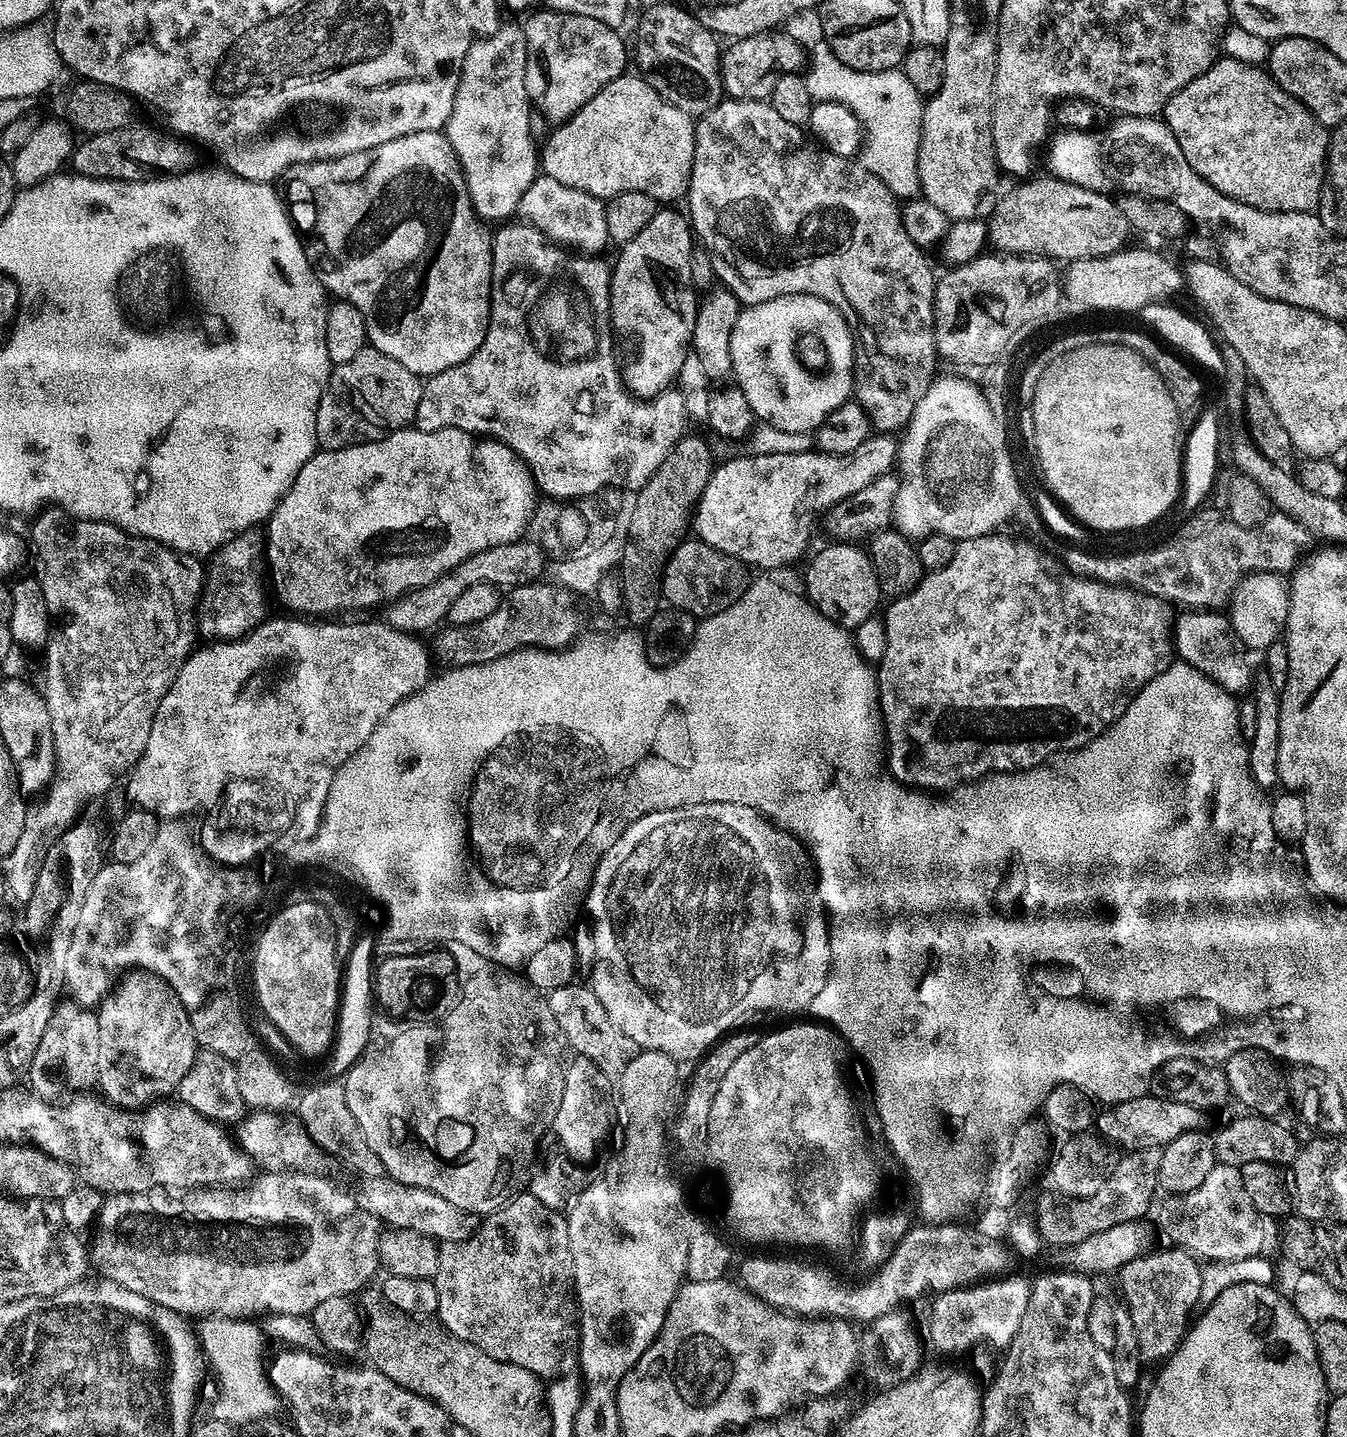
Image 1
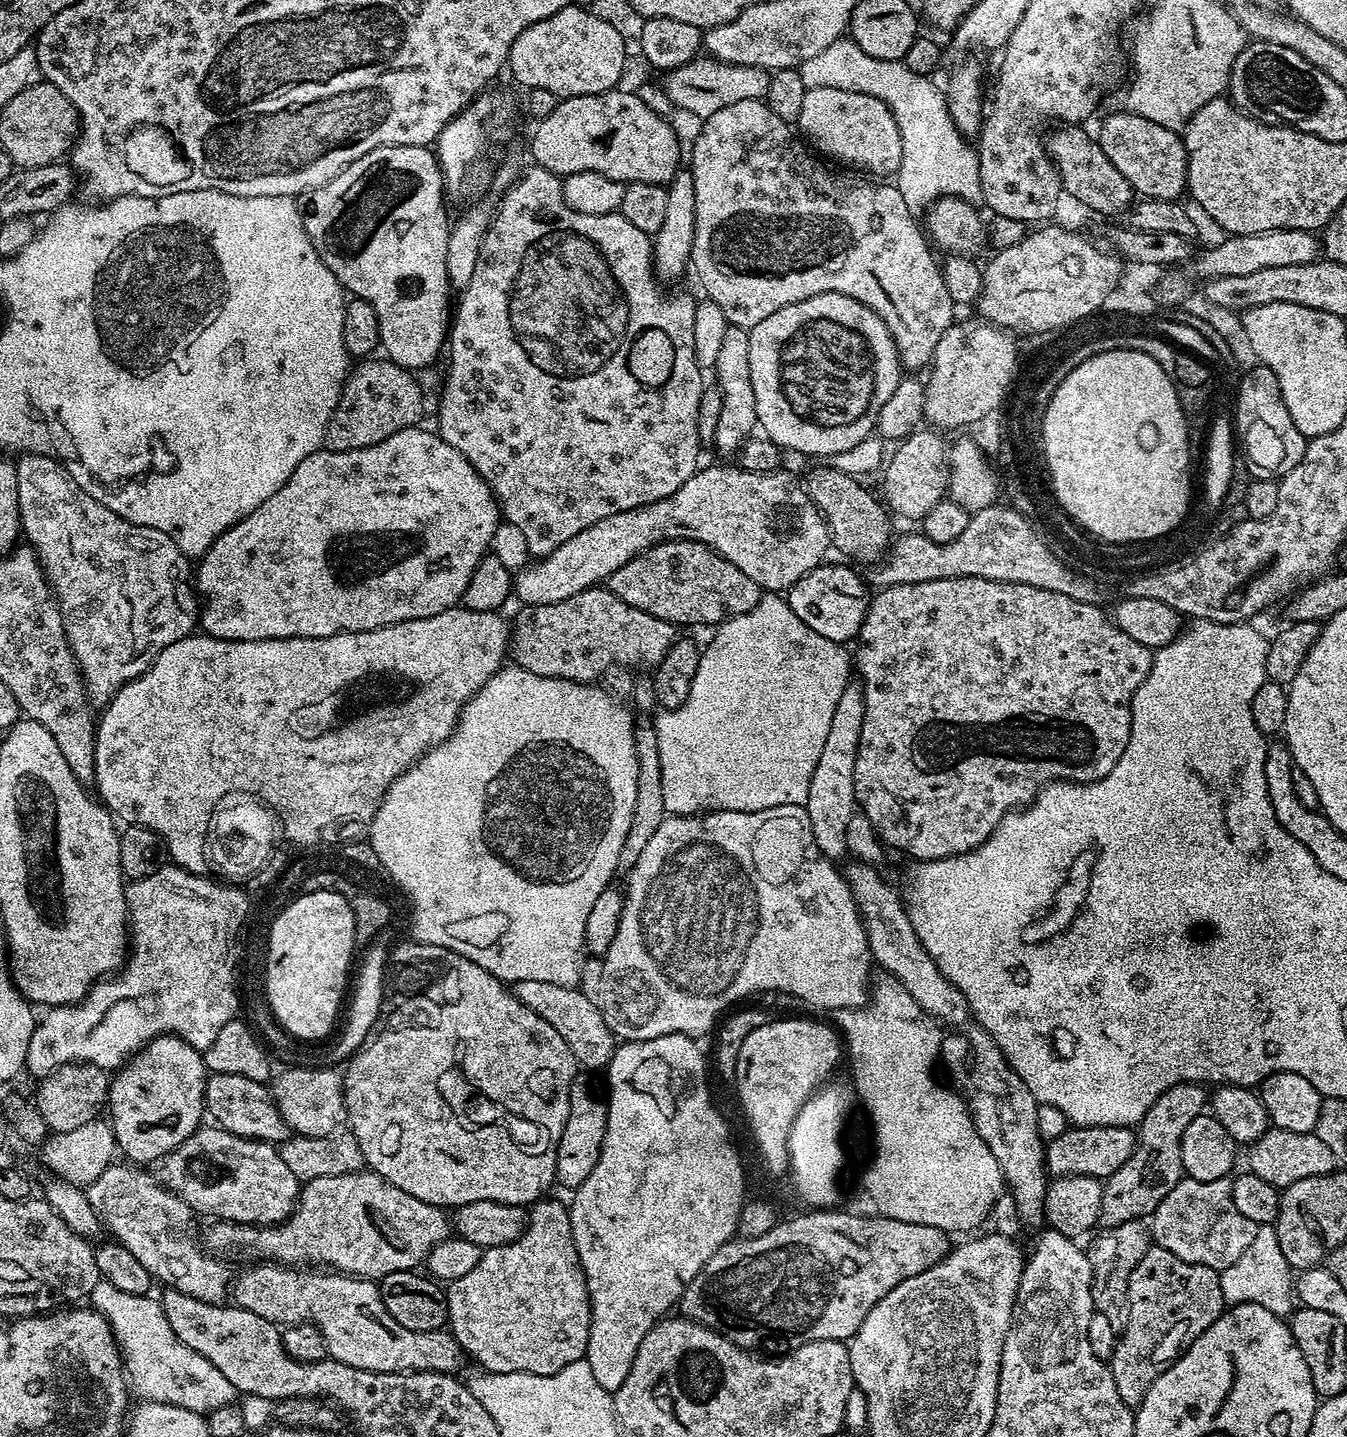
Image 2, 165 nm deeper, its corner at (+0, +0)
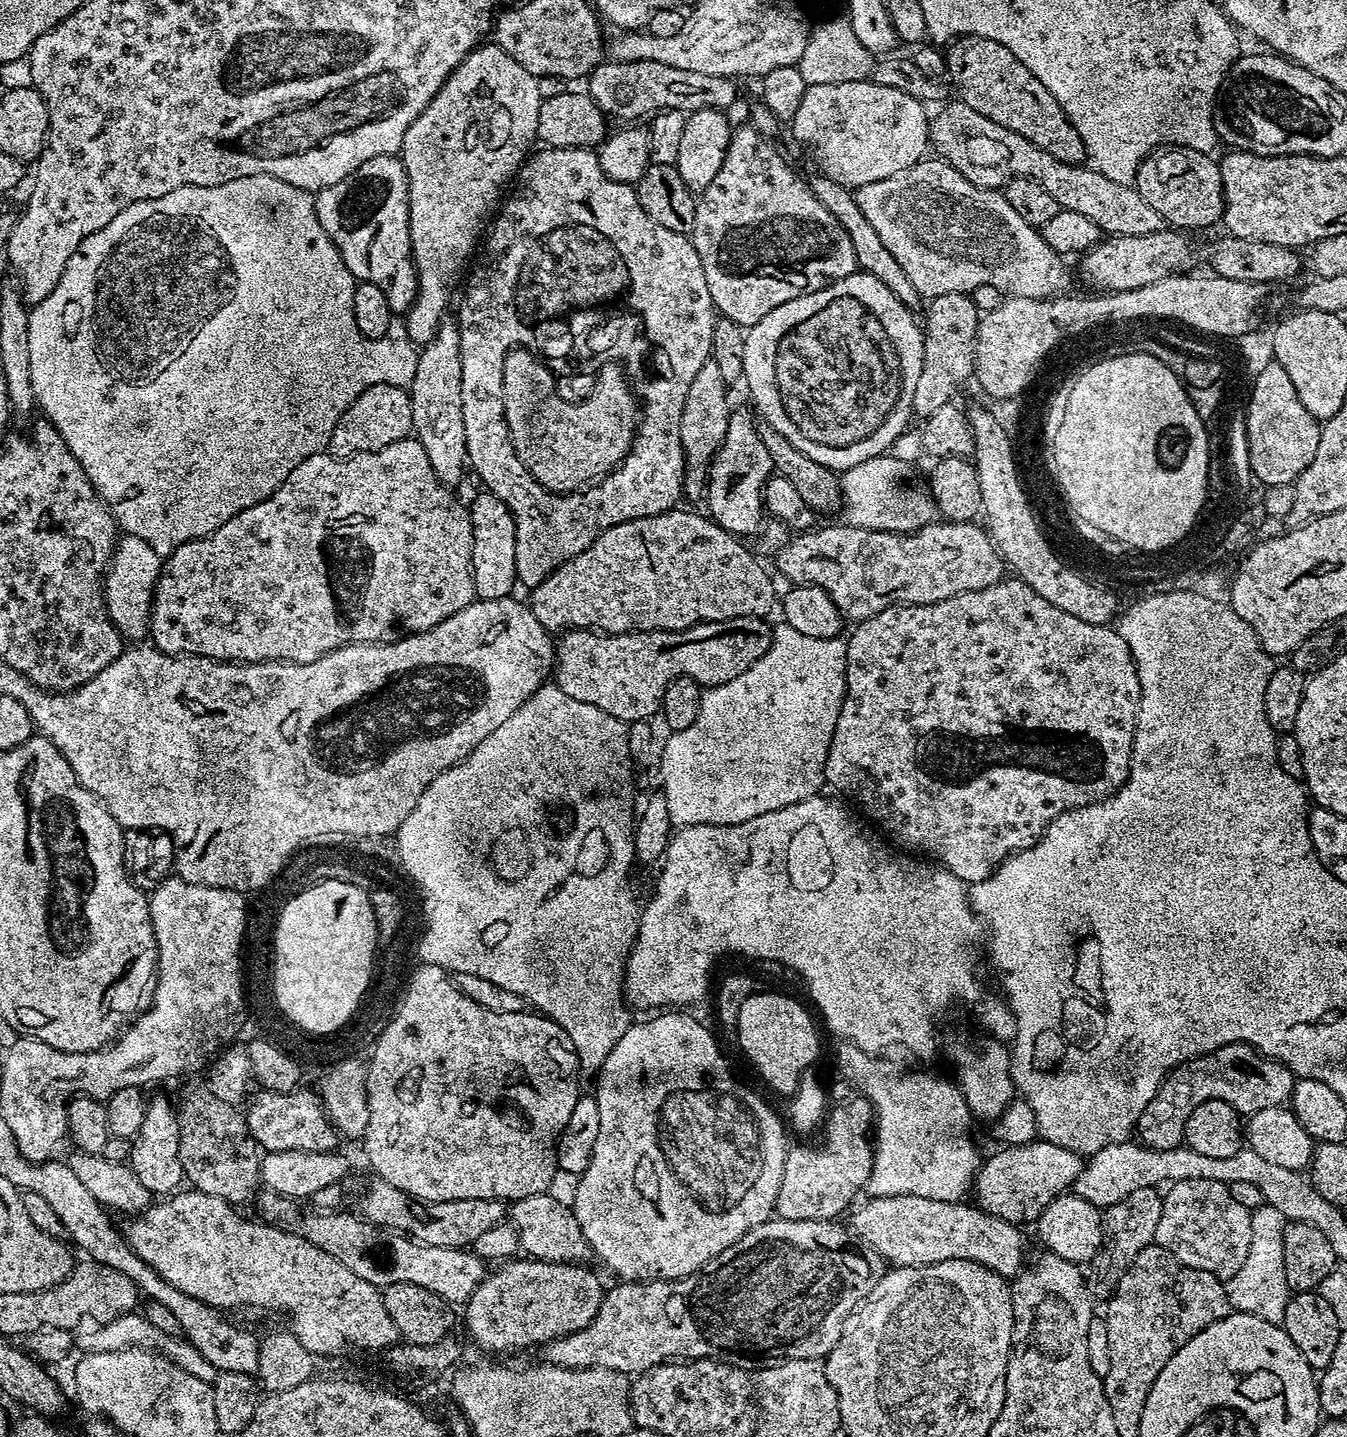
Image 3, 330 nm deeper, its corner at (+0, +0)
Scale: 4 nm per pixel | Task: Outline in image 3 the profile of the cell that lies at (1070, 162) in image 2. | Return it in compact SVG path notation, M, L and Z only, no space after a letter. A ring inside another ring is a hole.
M981 36L953 39L944 52L944 66L947 79L952 79L956 87L955 95L970 106L970 110L978 110L982 118L990 118L990 122L998 122L998 126L1022 134L1022 138L1034 142L1034 146L1046 150L1046 154L1054 154L1058 162L1085 163L1082 138L1078 138L1078 130L1074 130L1054 94L1050 94L1050 90L1046 90L1046 86L1042 86L1042 82L1038 82L1038 78L1002 46L1002 42Z

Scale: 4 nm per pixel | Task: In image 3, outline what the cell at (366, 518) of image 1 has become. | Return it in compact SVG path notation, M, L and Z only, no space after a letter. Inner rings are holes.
M415 438L399 440L390 446L382 446L382 450L377 452L359 452L353 456L337 458L329 456L327 451L323 451L306 458L301 464L294 466L294 470L290 470L290 478L286 478L286 482L282 482L282 486L278 486L278 490L274 490L274 494L270 494L262 502L242 510L234 518L230 518L230 522L218 526L218 530L213 532L211 536L205 536L203 540L186 542L182 546L178 546L178 550L174 550L168 556L163 557L160 566L160 577L156 583L156 590L152 593L152 613L148 619L148 636L150 637L151 647L156 648L159 652L164 652L167 656L205 656L210 660L223 660L242 664L257 664L263 660L284 660L287 664L305 664L306 662L314 662L318 658L322 658L327 652L333 652L347 644L386 644L390 640L400 639L401 636L407 636L413 632L425 632L434 626L438 626L438 622L458 614L458 610L462 610L466 605L477 599L474 582L472 581L472 563L470 562L472 527L468 521L465 505L463 503L460 505L452 496L455 495L437 479L426 458L426 454L422 450L422 446Z

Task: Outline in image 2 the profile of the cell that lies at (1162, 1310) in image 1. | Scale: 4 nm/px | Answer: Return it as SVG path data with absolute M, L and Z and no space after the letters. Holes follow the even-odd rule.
M1148 1248L1128 1275L1128 1321L1110 1361L1122 1402L1133 1410L1139 1408L1150 1386L1224 1311L1226 1301L1217 1269L1186 1262L1165 1248Z

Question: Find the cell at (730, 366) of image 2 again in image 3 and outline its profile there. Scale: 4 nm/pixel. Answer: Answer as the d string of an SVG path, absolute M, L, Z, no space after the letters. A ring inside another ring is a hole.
M749 412L731 413L725 437L708 467L706 479L707 515L722 530L741 538L755 537L761 531L766 520L764 487L774 472L770 455L756 429L757 421Z

